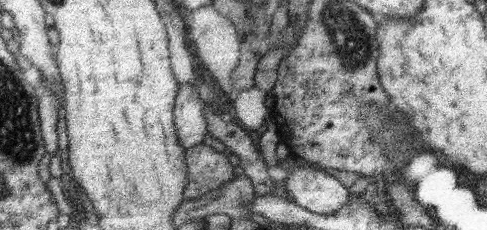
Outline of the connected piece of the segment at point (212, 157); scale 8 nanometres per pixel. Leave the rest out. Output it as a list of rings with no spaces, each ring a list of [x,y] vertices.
[[[200,143],[185,151],[185,161],[187,165],[186,177],[187,187],[183,190],[184,199],[196,199],[202,195],[211,193],[218,186],[226,184],[228,180],[234,178],[234,166],[226,159],[226,152],[220,153],[214,148]]]

